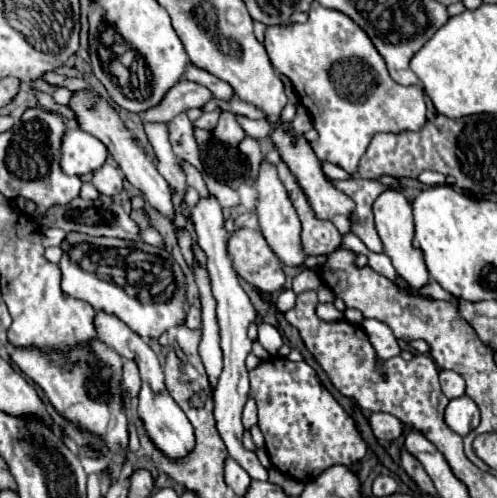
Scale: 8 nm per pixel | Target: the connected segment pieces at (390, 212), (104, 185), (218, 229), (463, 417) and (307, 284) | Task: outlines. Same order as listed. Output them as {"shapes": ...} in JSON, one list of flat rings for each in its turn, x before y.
{"shapes":[[[386,190,384,194,380,194,380,198,376,200,374,206,374,224,376,224,376,232,384,244,384,254,390,256,398,276,402,280,406,280,406,284,412,290,420,290,422,286,428,284,430,276,424,264,424,254,422,250,412,246,412,238,414,238,414,220,412,220,412,206,408,204,408,200,404,198,402,192,396,190]],[[104,164,100,170,94,172,92,184,102,196,116,196,122,192,122,174,116,166]],[[214,196,202,198,198,202,198,206,192,210,192,220,196,224,196,234,198,234,198,244,202,248,202,252,206,254,206,270,210,274,210,284,212,284,212,294,218,302,218,322,220,322,220,346,224,352,224,368,220,374,220,382,214,390,214,420,216,420,216,428,220,438,226,444,228,456,234,458,252,480,268,480,268,472,266,468,260,464,258,456,250,450,246,450,242,446,242,434,244,434,244,426,242,426,242,408,248,400,248,370,244,366,246,356,252,352,252,342,248,338,248,326,256,320,256,310,250,302,250,298,246,296,246,292,240,288,238,284,238,276,232,268,232,260,228,256,228,234,224,228,224,214,222,208,218,204,218,200]],[[460,396,460,398,450,400,450,404,446,406,444,422,456,434,466,436,470,430,474,430,478,426,480,410,474,400,470,400,468,396]],[[306,270,306,272,300,272,294,280,292,280,292,290,296,294,304,292,304,290,316,290,320,286,320,276,318,272,312,272,312,270]]]}

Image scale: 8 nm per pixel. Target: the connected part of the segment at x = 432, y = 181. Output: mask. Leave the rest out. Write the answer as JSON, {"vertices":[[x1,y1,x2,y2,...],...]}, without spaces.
{"vertices":[[423,171,418,176,418,180,428,186,434,186,445,183,445,176,439,172]]}

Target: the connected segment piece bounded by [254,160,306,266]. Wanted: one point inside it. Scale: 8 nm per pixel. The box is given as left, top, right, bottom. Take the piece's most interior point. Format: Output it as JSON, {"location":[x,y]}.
{"location":[278,222]}

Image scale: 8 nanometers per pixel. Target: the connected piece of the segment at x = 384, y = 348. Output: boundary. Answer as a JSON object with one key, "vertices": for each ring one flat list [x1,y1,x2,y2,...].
{"vertices":[[364,320,362,328,366,330,376,354,380,360,388,360,392,356,398,356,402,350,398,346,398,340,394,338,394,334,388,330,388,326,384,326,378,320]]}

